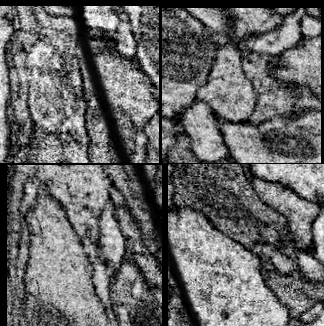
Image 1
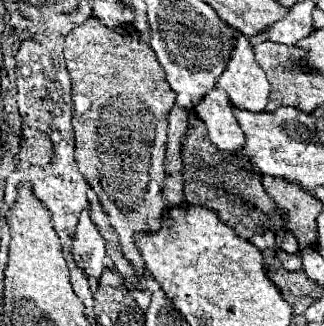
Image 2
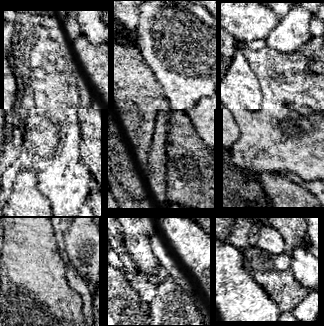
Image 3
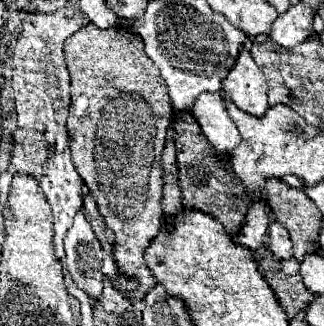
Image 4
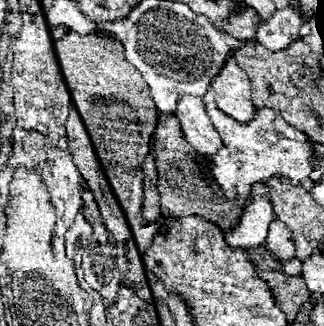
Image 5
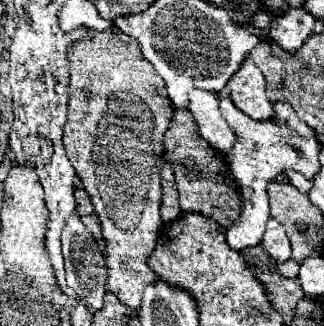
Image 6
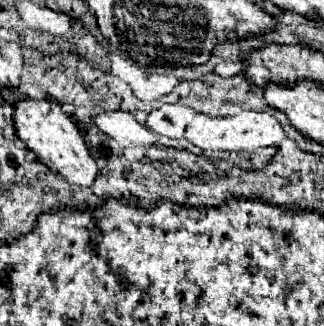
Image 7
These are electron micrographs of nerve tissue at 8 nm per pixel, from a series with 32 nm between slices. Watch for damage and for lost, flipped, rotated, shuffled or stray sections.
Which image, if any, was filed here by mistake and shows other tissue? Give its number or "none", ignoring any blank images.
7

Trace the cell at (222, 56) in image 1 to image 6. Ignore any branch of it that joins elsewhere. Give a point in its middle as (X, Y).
(248, 88)

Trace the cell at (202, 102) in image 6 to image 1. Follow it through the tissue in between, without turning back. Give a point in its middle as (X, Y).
(200, 124)

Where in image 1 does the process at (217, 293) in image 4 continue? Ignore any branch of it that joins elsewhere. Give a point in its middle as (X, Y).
(215, 287)

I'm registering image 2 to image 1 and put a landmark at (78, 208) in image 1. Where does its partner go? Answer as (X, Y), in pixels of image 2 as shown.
(60, 211)

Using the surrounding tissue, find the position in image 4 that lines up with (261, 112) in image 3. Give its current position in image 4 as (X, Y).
(266, 116)

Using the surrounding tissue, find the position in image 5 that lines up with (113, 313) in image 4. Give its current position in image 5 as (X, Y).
(127, 310)

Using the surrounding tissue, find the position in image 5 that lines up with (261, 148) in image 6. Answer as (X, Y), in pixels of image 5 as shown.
(245, 152)

